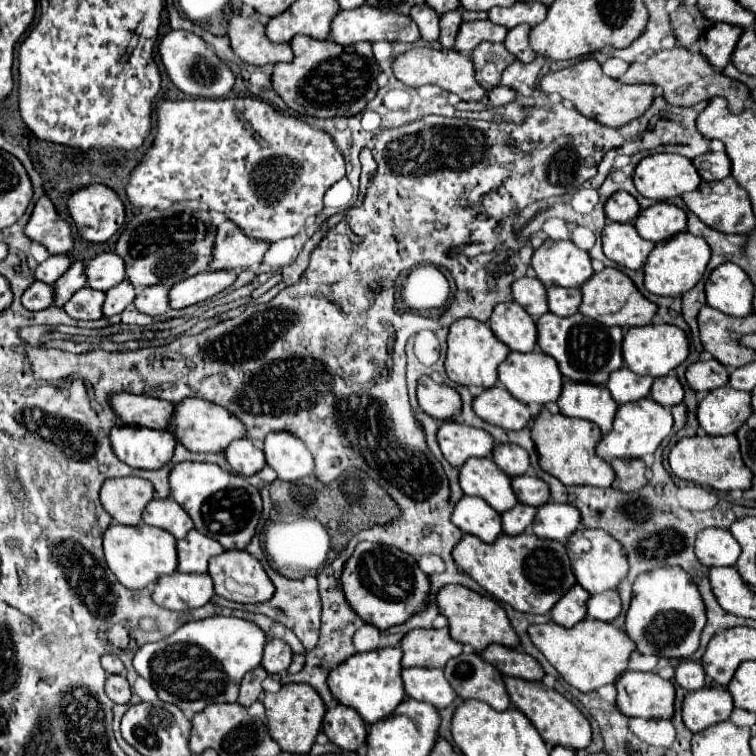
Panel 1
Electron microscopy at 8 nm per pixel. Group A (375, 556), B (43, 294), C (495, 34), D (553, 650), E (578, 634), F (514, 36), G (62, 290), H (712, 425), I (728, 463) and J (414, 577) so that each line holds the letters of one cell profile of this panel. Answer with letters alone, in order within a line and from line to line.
A J
B
C
D E
F
G
H
I

